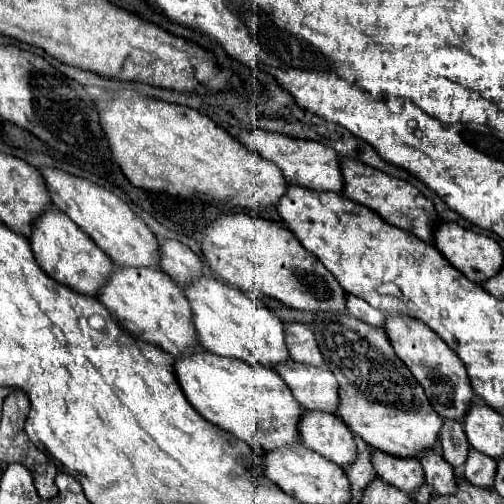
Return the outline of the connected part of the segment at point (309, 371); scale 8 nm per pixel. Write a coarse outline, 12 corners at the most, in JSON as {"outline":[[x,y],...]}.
{"outline":[[290,361],[276,373],[304,409],[338,413],[328,367]]}

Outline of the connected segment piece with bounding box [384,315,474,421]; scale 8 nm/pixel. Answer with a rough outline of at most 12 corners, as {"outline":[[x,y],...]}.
{"outline":[[388,315],[396,355],[436,413],[462,421],[474,391],[430,327]]}

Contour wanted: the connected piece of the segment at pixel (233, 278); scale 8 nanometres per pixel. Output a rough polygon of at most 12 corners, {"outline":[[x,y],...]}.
{"outline":[[224,215],[202,231],[212,271],[294,309],[346,291],[280,223]]}

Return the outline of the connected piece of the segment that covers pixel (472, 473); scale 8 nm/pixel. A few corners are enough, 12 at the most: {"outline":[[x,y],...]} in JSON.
{"outline":[[470,449],[464,477],[492,489],[496,459]]}

